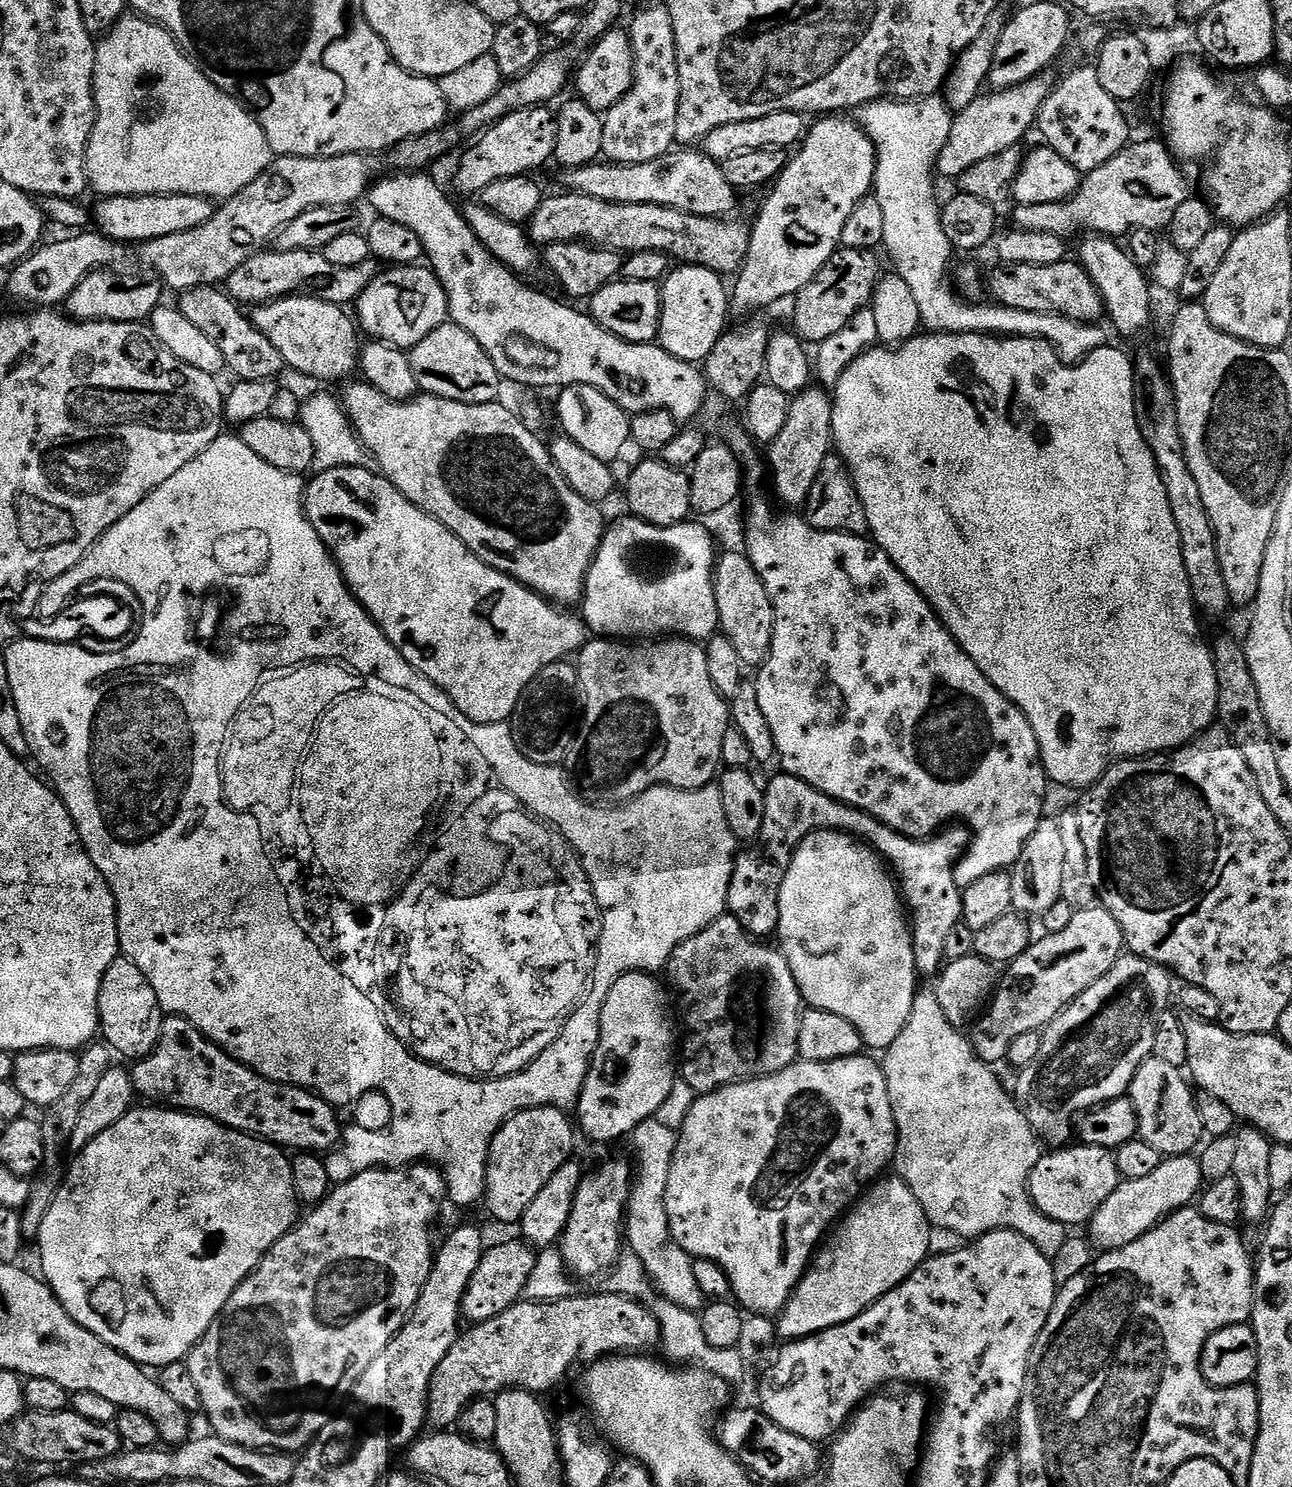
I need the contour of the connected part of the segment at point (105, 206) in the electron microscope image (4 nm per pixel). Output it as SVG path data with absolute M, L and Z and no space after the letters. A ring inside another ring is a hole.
M194 194L106 196L97 201L96 212L94 208L95 227L100 235L108 236L125 246L139 246L146 240L157 240L170 234L182 234L186 230L194 230L194 226L210 222L214 211L213 201L209 197Z

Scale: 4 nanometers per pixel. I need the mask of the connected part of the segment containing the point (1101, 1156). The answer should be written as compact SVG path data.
M1077 1143L1076 1148L1068 1147L1052 1150L1049 1156L1048 1153L1041 1155L1040 1161L1033 1166L1032 1173L1028 1175L1028 1195L1032 1197L1036 1209L1051 1220L1057 1220L1065 1226L1087 1225L1093 1214L1102 1206L1102 1202L1106 1202L1106 1198L1110 1198L1110 1194L1114 1194L1114 1190L1122 1183L1120 1171L1116 1165L1115 1155L1109 1149L1082 1143Z

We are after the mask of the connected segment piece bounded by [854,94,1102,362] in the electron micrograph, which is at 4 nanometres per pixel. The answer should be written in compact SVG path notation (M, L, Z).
M937 94L934 96L925 96L918 100L898 100L895 98L885 98L882 100L875 100L872 104L864 104L861 108L855 109L854 119L857 124L863 128L866 135L870 138L870 142L876 148L876 179L874 181L874 194L878 198L878 202L882 206L882 215L884 216L884 223L886 234L884 235L883 247L888 248L888 252L892 255L892 260L896 263L894 268L895 275L900 276L906 282L906 286L910 286L910 294L914 294L914 299L918 301L918 314L920 315L920 323L929 333L933 332L982 332L985 334L999 334L1002 336L1035 336L1038 340L1046 340L1061 357L1068 362L1076 362L1081 358L1093 352L1095 348L1101 347L1102 340L1100 340L1100 332L1096 329L1097 325L1092 322L1077 322L1075 320L1068 320L1065 316L1054 316L1052 314L1038 314L1037 312L1019 312L1013 308L1006 308L1003 306L993 306L988 302L969 302L959 295L950 283L950 268L948 272L948 263L952 260L954 249L950 238L946 238L946 230L942 230L942 220L940 218L940 210L942 207L941 201L936 201L936 188L932 185L932 176L936 169L936 155L942 150L942 146L946 146L946 138L950 138L950 126L954 119L954 113L947 107L943 95Z

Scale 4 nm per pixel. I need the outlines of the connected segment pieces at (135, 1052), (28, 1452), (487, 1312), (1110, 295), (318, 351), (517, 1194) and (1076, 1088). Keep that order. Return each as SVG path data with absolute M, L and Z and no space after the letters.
M117 958L106 970L102 978L102 986L98 990L98 1014L100 1015L99 1031L103 1043L112 1049L113 1053L131 1058L148 1056L162 1034L162 1022L166 1013L158 1002L158 994L154 994L154 986L134 966L134 962Z
M71 1410L62 1412L33 1412L21 1414L3 1429L7 1451L32 1464L60 1464L67 1456L79 1462L105 1460L122 1451L122 1441L111 1424L89 1422Z
M516 1240L496 1244L493 1248L491 1245L478 1262L464 1290L464 1300L460 1303L460 1311L465 1321L468 1319L472 1324L480 1324L483 1320L502 1314L523 1297L526 1282L536 1265L537 1253L527 1243Z
M1092 234L1080 242L1078 263L1100 291L1107 319L1112 319L1113 326L1124 336L1136 336L1150 328L1150 280L1145 269L1138 267L1127 251L1116 245L1119 243L1115 239Z
M286 296L283 300L271 300L268 304L261 304L251 313L250 319L274 346L278 346L278 354L282 354L285 365L289 369L301 372L304 376L317 376L320 380L344 380L347 381L351 372L357 371L360 362L360 349L362 340L356 337L357 325L353 317L348 316L339 304L322 302L313 296Z
M531 1108L514 1114L496 1131L488 1146L488 1173L483 1198L483 1203L488 1204L488 1212L494 1219L512 1225L519 1222L524 1217L526 1206L538 1198L538 1190L542 1190L542 1186L546 1186L546 1182L550 1182L550 1178L554 1178L556 1171L569 1159L574 1124L568 1121L568 1115L562 1108Z
M1121 955L1110 971L1102 974L1102 978L1098 978L1098 982L1091 984L1082 994L1078 994L1074 1002L1067 1004L1048 1023L1040 1038L1038 1056L1034 1058L1034 1062L1030 1062L1030 1066L1019 1069L1016 1092L1014 1088L1014 1099L1037 1137L1045 1141L1048 1139L1052 1146L1063 1145L1067 1141L1064 1139L1070 1136L1069 1121L1090 1108L1098 1108L1112 1100L1121 1099L1131 1089L1134 1074L1142 1066L1142 1062L1152 1055L1156 1018L1167 1005L1164 1003L1172 992L1172 980L1174 981L1173 973L1161 964L1155 964L1141 956Z

